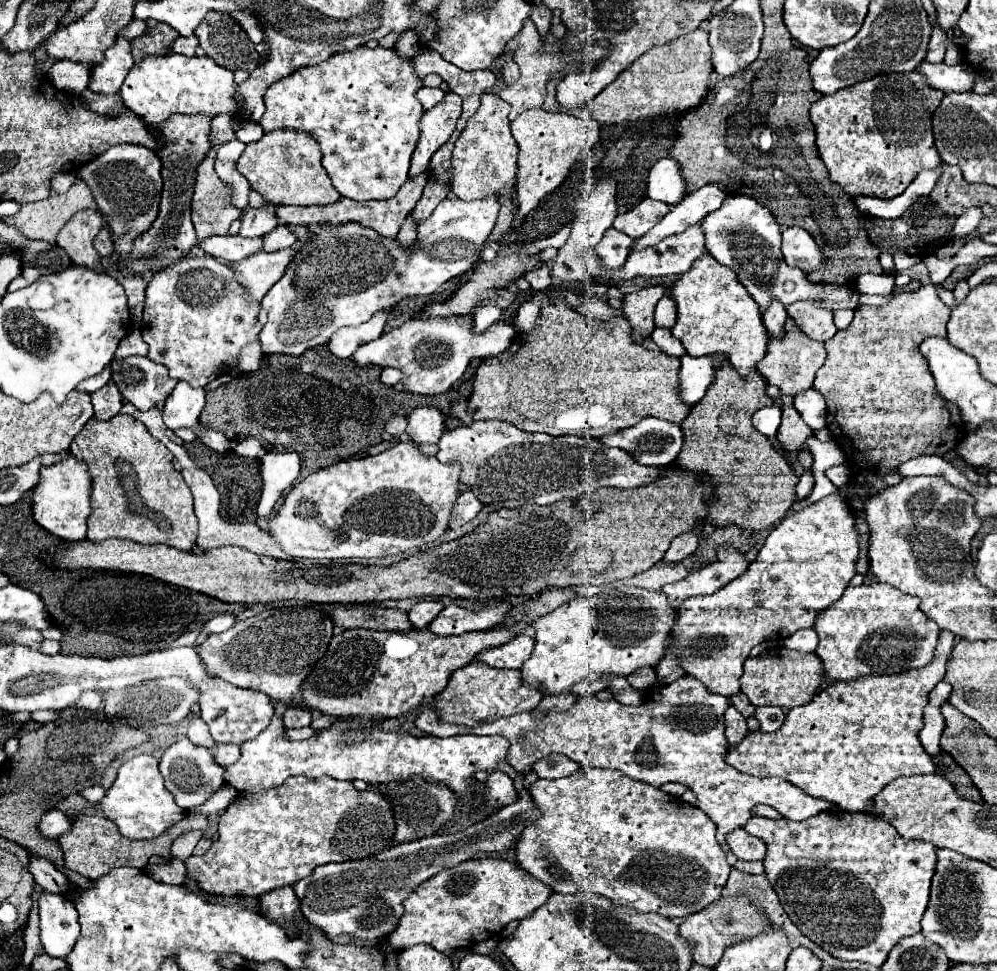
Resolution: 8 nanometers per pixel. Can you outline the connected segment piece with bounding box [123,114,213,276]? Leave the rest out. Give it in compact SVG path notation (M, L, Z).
M173 114L163 124L151 124L147 126L153 136L157 136L159 148L157 156L163 162L161 176L163 176L163 198L161 198L161 210L149 232L135 240L135 248L129 256L123 258L125 272L127 274L153 274L161 268L167 268L169 264L185 258L191 248L197 244L197 234L193 232L191 222L191 198L193 198L193 180L197 176L197 164L205 160L205 156L211 152L211 122L213 118L207 114Z

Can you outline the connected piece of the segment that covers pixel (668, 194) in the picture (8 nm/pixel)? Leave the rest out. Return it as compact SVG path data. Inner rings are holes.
M663 158L651 166L647 176L647 196L665 204L677 204L685 198L685 178L673 158Z

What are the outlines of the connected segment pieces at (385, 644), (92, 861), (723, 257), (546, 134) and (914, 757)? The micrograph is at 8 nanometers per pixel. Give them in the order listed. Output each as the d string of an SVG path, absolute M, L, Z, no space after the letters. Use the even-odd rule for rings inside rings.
M551 588L539 594L537 602L527 602L515 606L515 618L521 620L513 630L495 628L485 632L465 632L461 636L439 636L425 630L409 630L409 632L375 632L375 630L343 630L333 636L327 652L311 674L301 684L303 704L307 710L321 712L335 718L369 718L369 720L385 720L397 718L413 712L433 696L445 690L449 676L465 668L477 654L483 650L495 648L499 644L507 644L511 638L523 632L525 626L533 624L533 620L549 614L557 606L565 604L573 598L569 588Z
M71 794L67 796L57 808L75 814L75 822L71 832L63 834L59 838L59 846L65 852L65 866L73 872L79 872L81 876L87 876L91 880L97 880L101 876L105 876L111 868L117 866L131 866L131 868L145 868L149 864L151 856L161 856L161 858L171 858L171 844L177 836L181 836L181 832L185 830L203 830L207 826L207 816L203 814L187 814L179 824L175 824L173 828L169 828L167 832L163 832L157 838L151 840L129 840L125 836L121 836L117 832L117 826L107 820L101 812L95 812L91 808L93 804L85 802L79 794Z
M727 196L717 212L711 212L701 220L701 230L705 232L705 244L709 254L713 254L721 264L737 272L739 282L747 288L753 300L759 304L761 312L771 304L771 300L781 300L789 306L797 300L811 300L825 310L857 308L861 294L855 288L837 288L831 284L811 282L797 268L789 268L781 254L781 228L773 218L771 210L761 206L749 196Z
M527 110L511 122L511 132L519 146L517 200L519 200L519 212L523 216L535 210L543 202L545 196L549 196L555 188L561 186L571 166L575 164L575 158L585 148L591 148L591 138L587 140L585 134L599 134L599 130L601 126L591 118L583 120L577 116L563 114L563 112L551 114L547 110Z
M941 630L935 658L921 670L829 684L809 704L793 708L777 732L747 732L737 748L727 750L727 764L749 776L779 776L847 812L865 810L865 802L891 780L935 772L917 732L923 726L927 694L945 676L953 642L955 636Z

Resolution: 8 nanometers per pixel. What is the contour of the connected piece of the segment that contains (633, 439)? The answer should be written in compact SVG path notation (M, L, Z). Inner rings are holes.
M647 416L635 428L601 436L601 444L627 450L639 464L669 466L683 446L683 432L677 422Z

